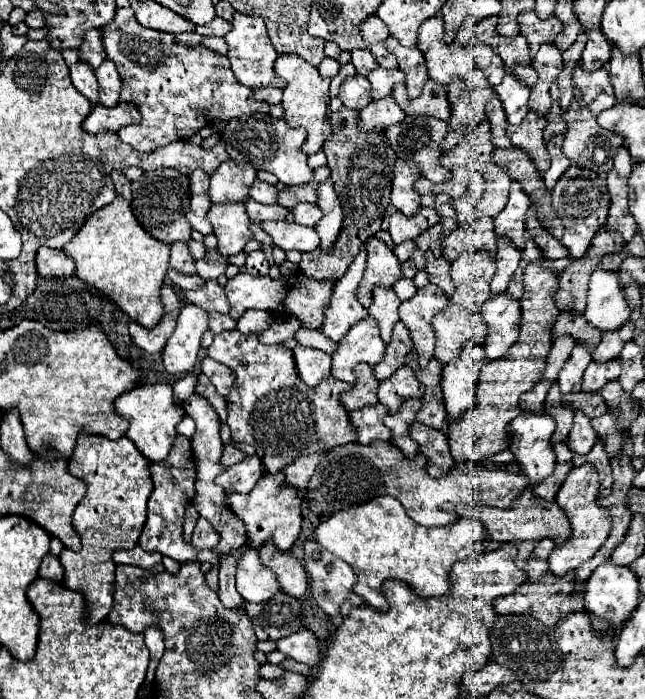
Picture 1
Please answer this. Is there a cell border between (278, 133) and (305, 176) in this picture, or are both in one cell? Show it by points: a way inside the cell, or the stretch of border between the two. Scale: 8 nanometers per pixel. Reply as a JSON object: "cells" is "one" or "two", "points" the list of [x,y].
{"cells":"one","points":[[290,153]]}

